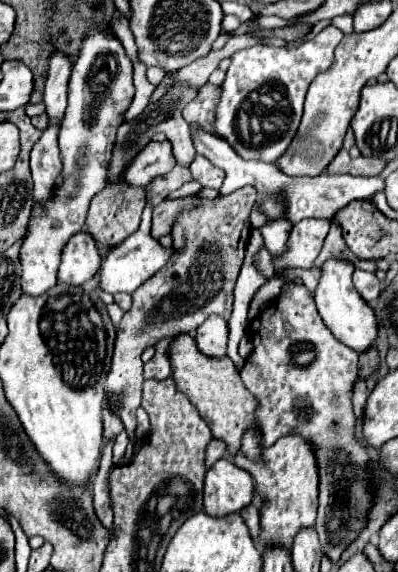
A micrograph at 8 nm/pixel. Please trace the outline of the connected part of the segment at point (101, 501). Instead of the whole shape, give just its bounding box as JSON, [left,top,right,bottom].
[91,438,113,530]

